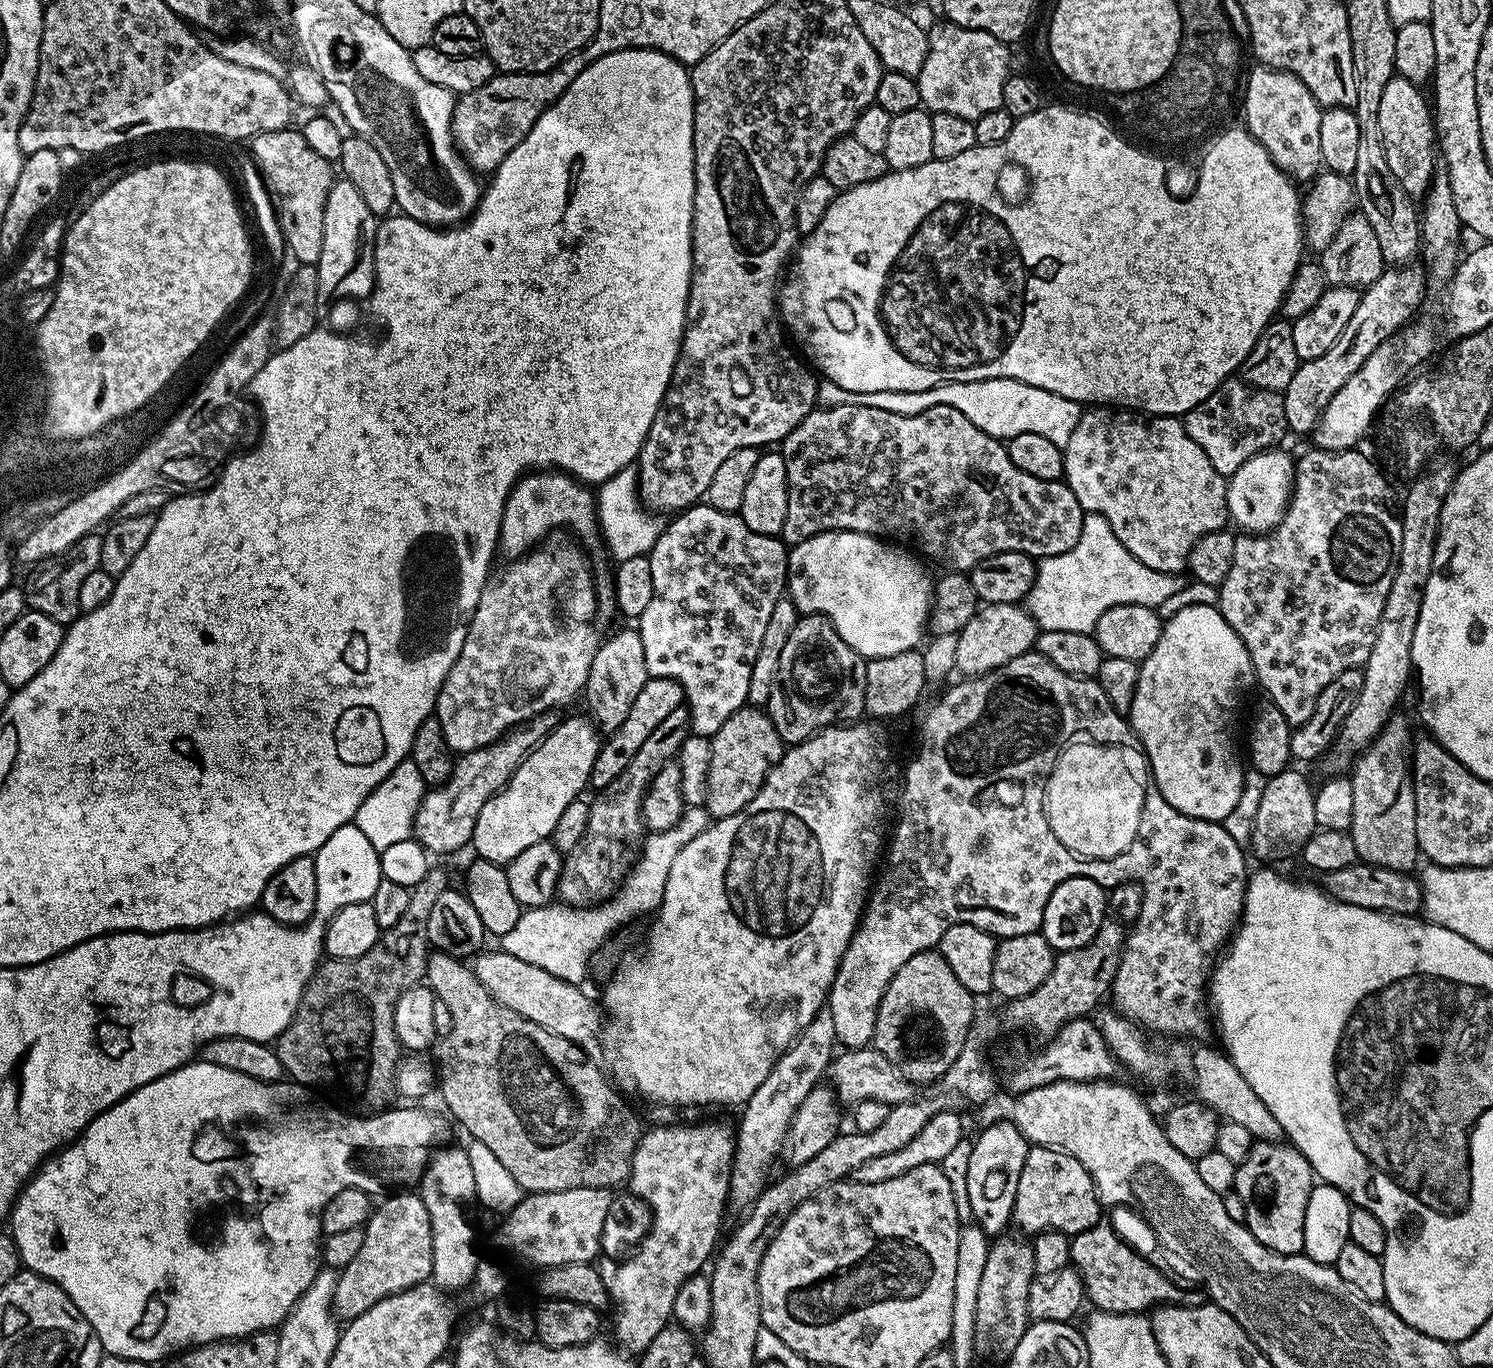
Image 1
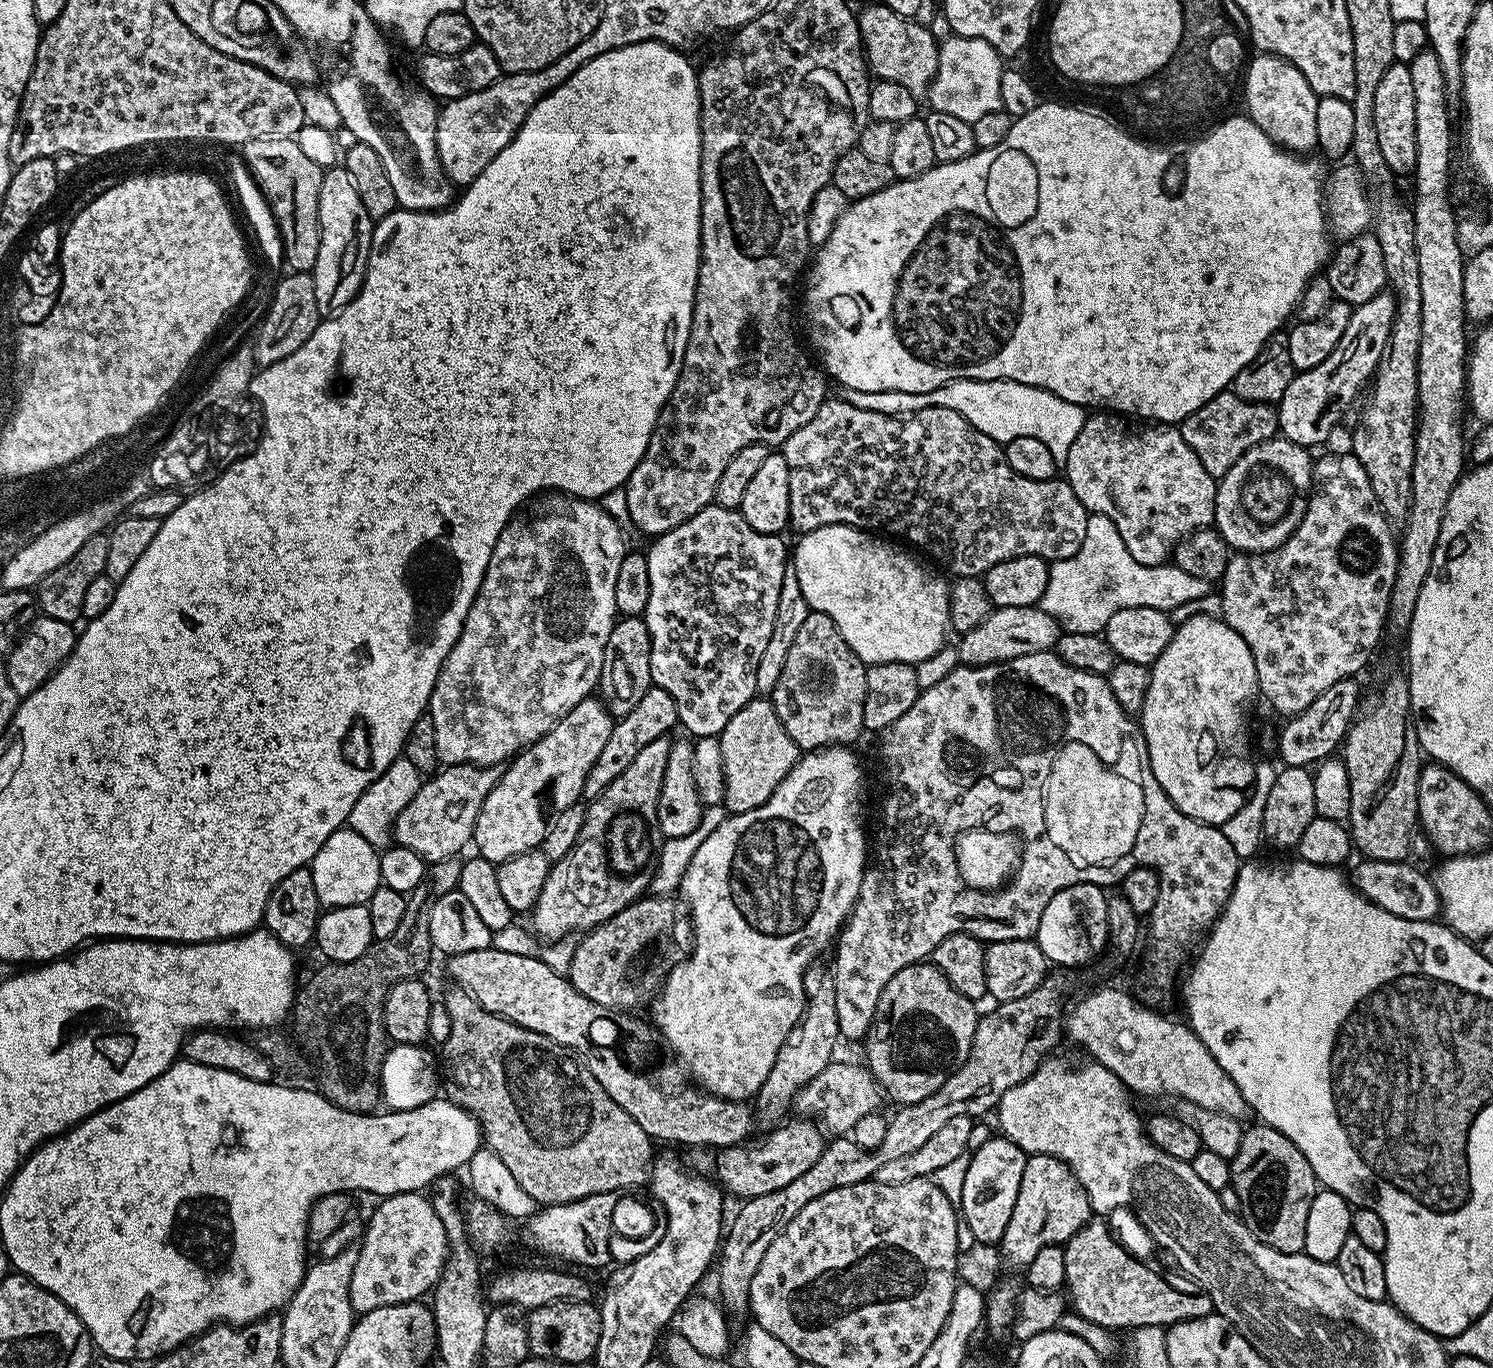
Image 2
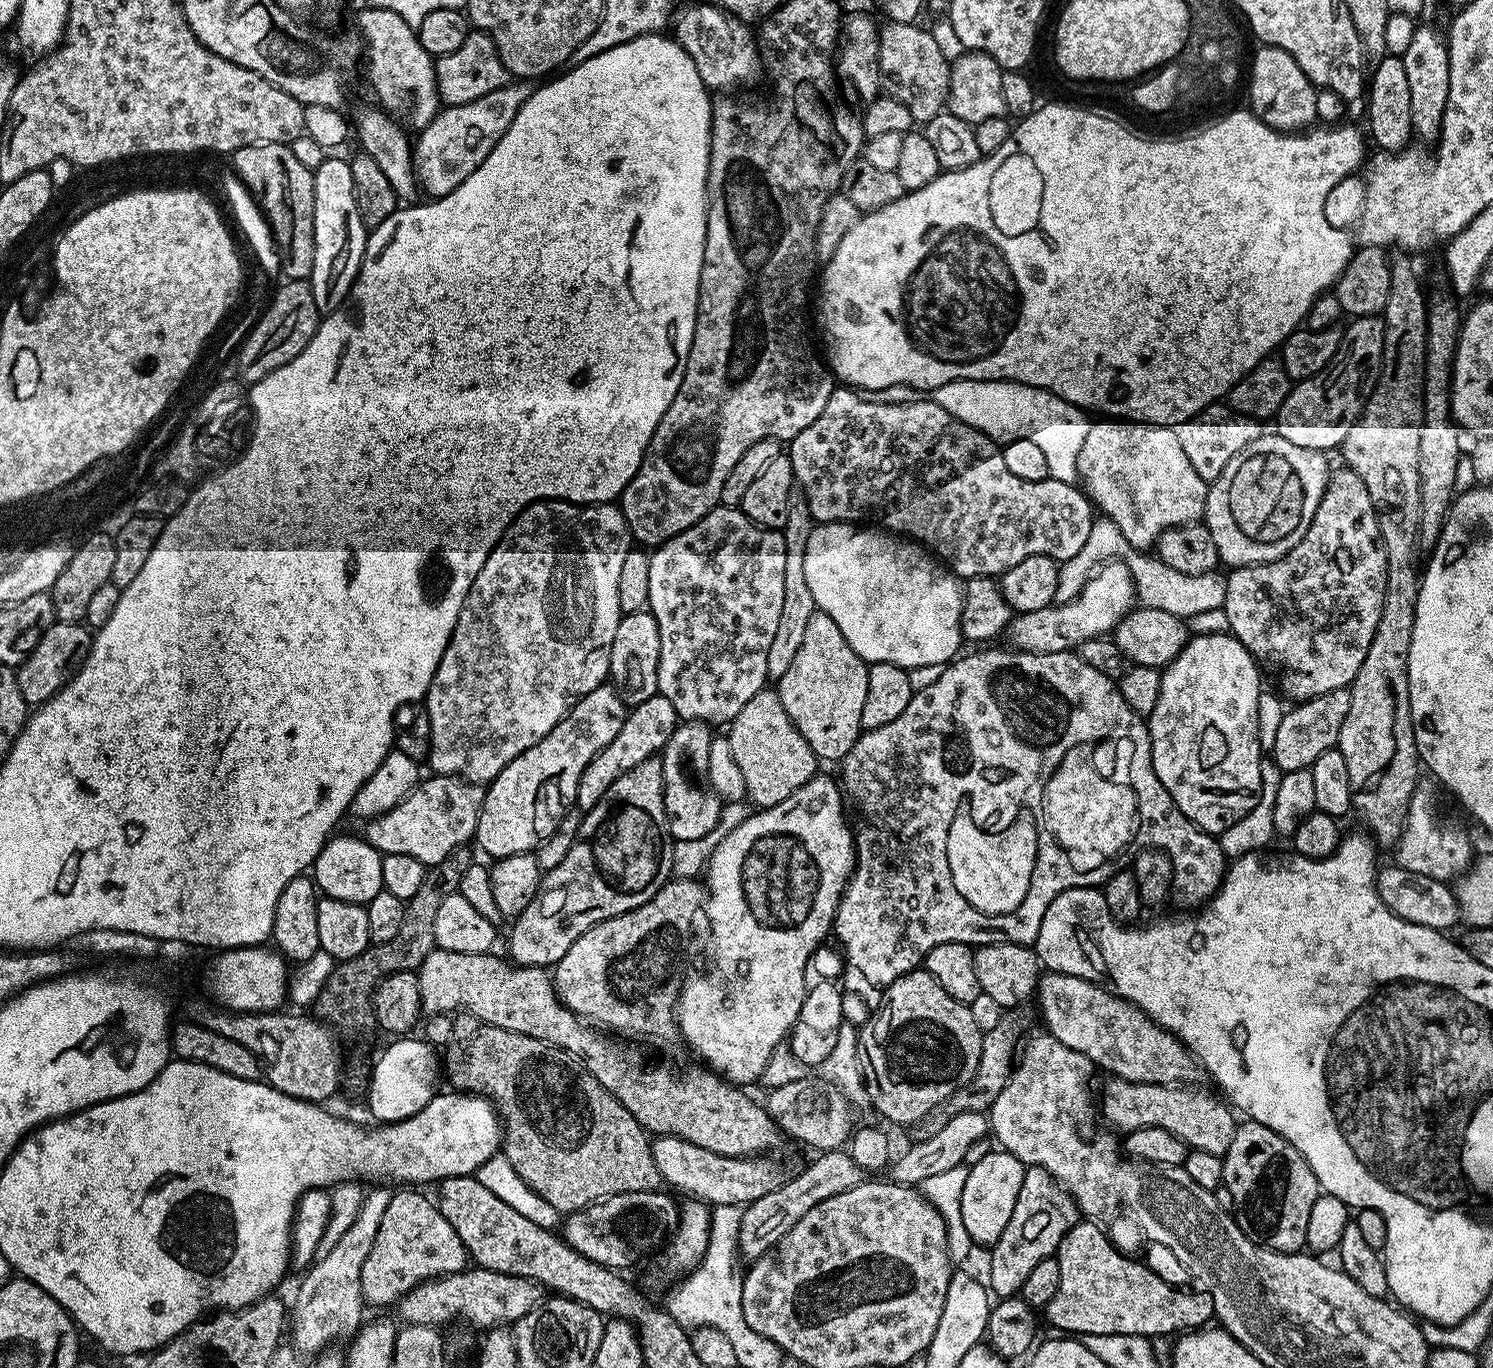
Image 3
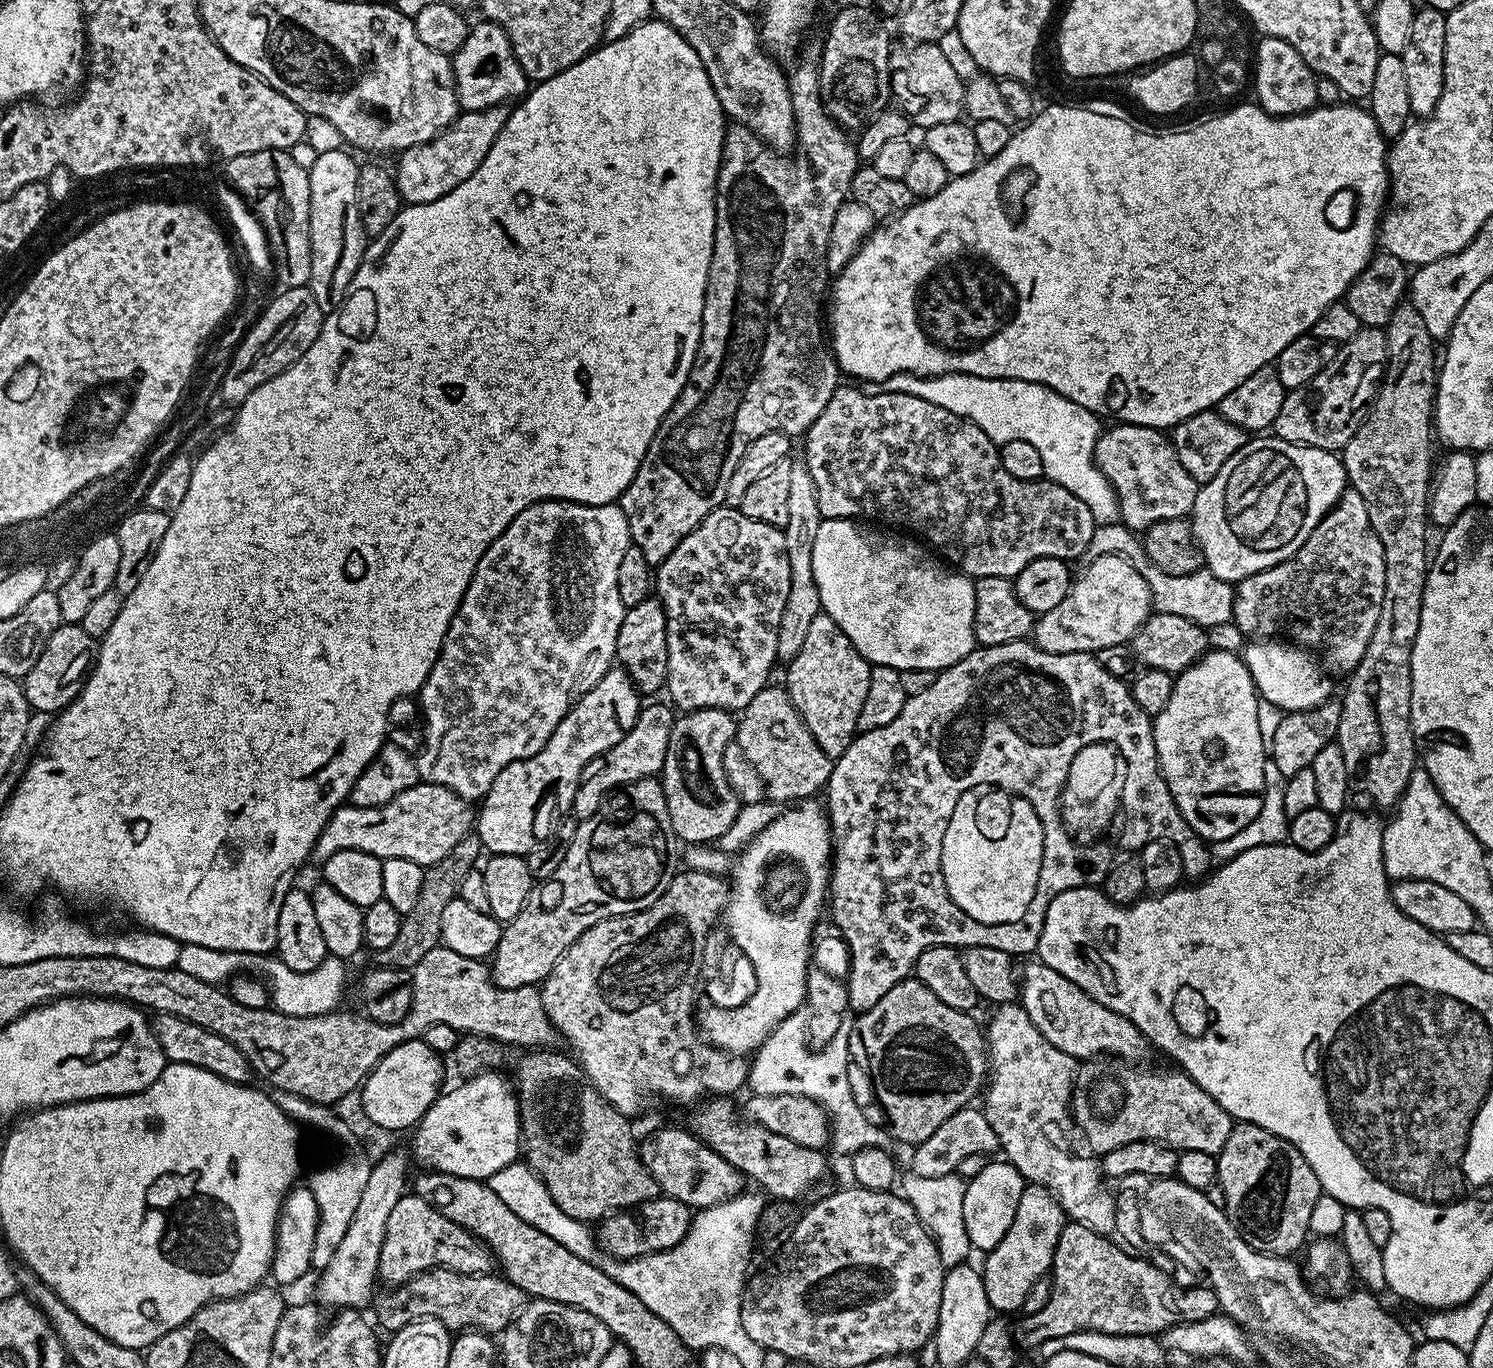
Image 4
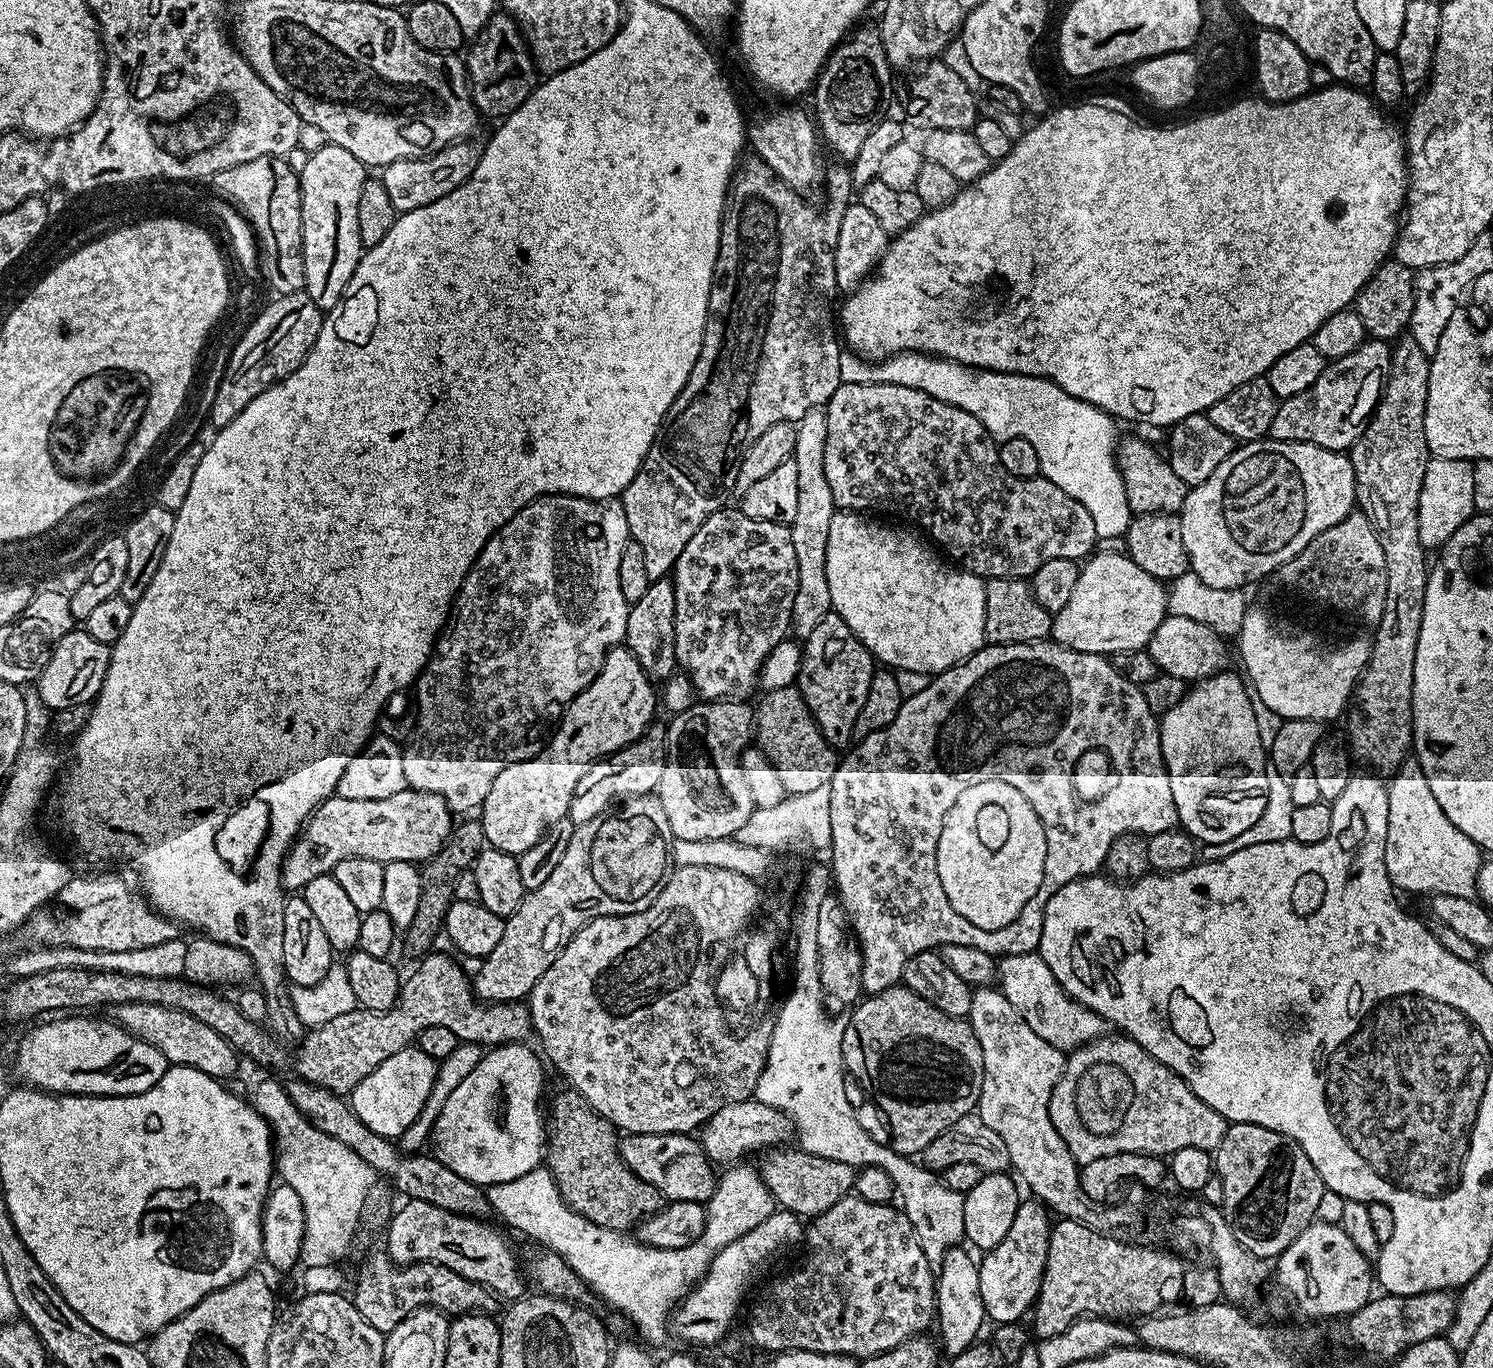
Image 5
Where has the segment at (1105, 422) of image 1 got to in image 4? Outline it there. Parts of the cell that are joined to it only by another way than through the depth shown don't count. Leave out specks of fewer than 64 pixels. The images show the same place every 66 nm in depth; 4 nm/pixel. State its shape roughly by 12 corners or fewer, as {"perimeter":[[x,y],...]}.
{"perimeter":[[1161,429],[1100,433],[1096,467],[1142,534],[1187,517],[1198,485]]}

